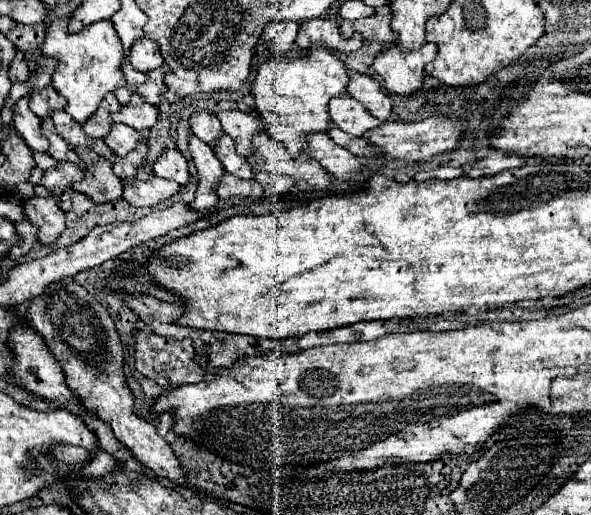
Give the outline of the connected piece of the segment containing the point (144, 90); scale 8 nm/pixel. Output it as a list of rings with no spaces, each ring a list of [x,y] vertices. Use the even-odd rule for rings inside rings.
[[[165,65],[159,67],[159,69],[151,69],[151,73],[147,73],[147,81],[143,85],[139,85],[137,95],[141,95],[151,105],[159,105],[159,101],[163,99],[161,93],[165,89],[165,83],[163,83],[163,73],[165,71],[167,71]]]

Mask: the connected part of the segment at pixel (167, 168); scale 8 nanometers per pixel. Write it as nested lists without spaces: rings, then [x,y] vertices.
[[[165,149],[153,161],[153,173],[163,179],[173,179],[179,185],[185,185],[191,177],[189,169],[187,169],[187,159],[177,149]]]

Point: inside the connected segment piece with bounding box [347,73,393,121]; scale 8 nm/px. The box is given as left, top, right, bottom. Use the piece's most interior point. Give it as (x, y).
(365, 89)

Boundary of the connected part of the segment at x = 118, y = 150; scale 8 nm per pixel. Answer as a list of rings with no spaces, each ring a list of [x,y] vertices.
[[[115,123],[111,127],[111,133],[107,133],[107,137],[103,141],[111,149],[111,153],[115,153],[119,157],[125,157],[129,151],[135,149],[135,145],[137,145],[139,139],[143,139],[143,135],[139,131],[131,129],[129,125]]]

